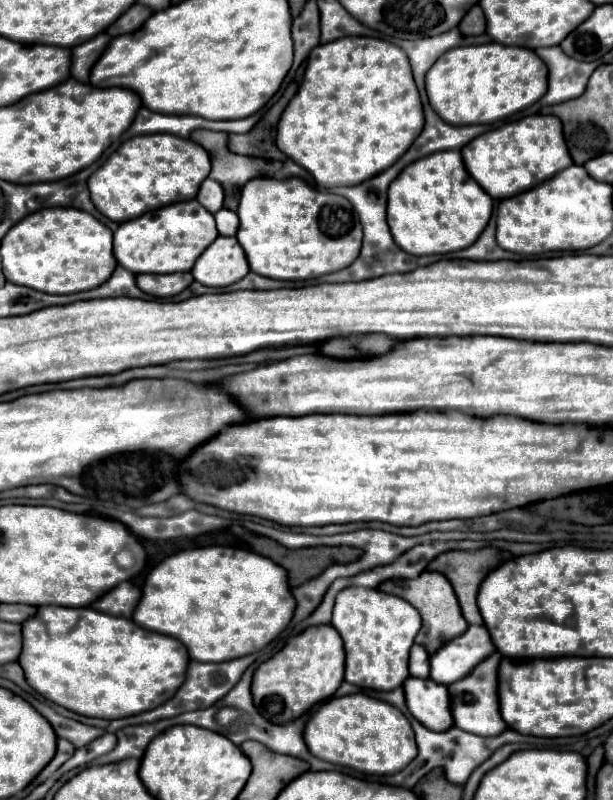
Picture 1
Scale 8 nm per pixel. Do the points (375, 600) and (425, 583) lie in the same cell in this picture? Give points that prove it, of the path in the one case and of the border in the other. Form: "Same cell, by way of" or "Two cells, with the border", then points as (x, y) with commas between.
Two cells, with the border (378, 589), (383, 593), (396, 595), (413, 605), (421, 616), (421, 629)

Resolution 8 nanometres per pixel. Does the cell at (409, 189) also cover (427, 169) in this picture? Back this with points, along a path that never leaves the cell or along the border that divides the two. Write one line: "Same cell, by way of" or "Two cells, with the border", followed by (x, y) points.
Same cell, by way of (421, 179)

